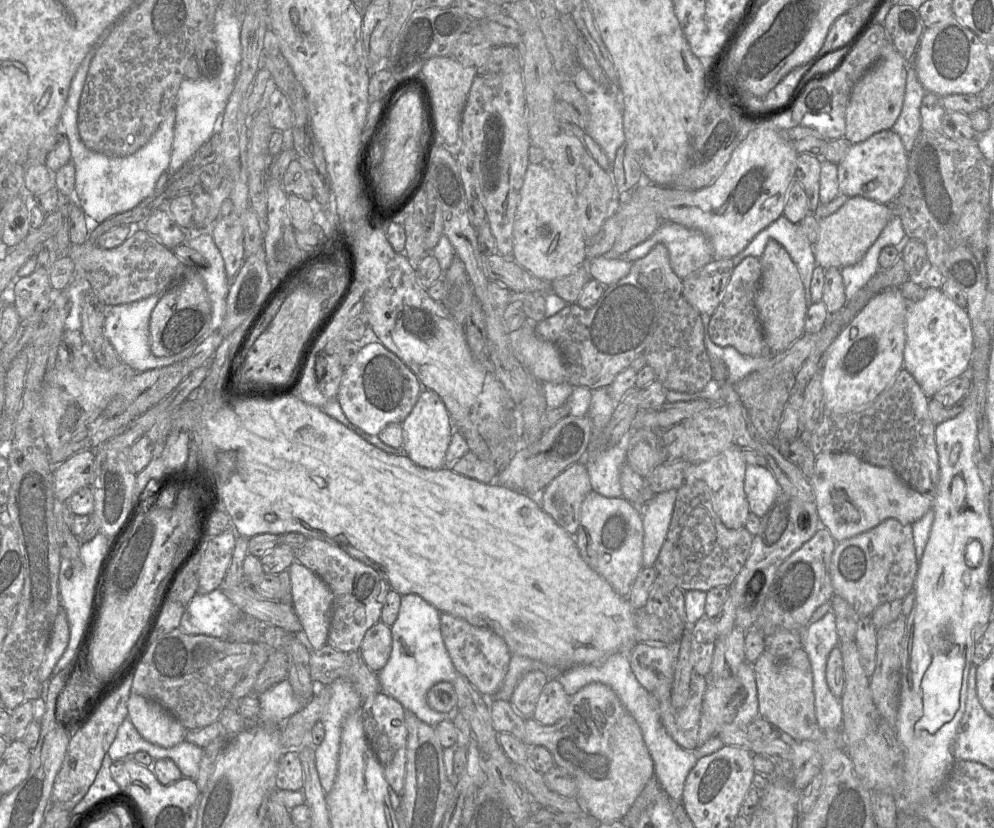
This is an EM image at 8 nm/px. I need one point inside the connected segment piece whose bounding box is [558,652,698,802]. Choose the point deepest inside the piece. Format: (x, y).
(672, 763)

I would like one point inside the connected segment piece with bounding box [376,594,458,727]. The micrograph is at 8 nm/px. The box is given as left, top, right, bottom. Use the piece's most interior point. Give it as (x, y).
(419, 659)

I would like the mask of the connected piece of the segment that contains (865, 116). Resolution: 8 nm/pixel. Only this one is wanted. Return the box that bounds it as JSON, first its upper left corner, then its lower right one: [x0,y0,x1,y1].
[844,43,908,144]

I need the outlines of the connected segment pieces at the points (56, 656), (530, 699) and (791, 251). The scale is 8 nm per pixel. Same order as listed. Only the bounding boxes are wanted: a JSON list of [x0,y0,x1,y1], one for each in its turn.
[[38,601,70,684],[510,671,549,720],[732,214,817,306]]

